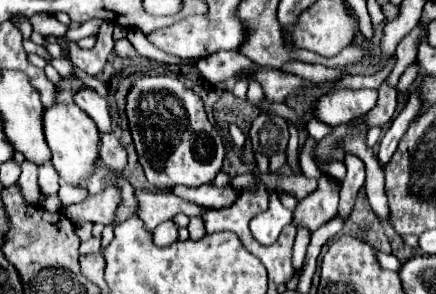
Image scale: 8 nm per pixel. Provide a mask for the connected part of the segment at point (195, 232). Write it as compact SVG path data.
M192 216L192 218L190 218L188 230L190 230L190 238L192 238L192 240L200 240L200 238L206 234L204 222L200 220L200 216Z

